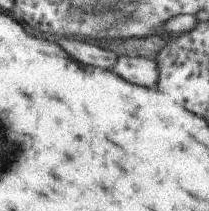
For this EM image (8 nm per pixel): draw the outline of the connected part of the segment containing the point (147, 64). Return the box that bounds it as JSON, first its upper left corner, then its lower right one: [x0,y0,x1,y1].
[114,57,159,87]

